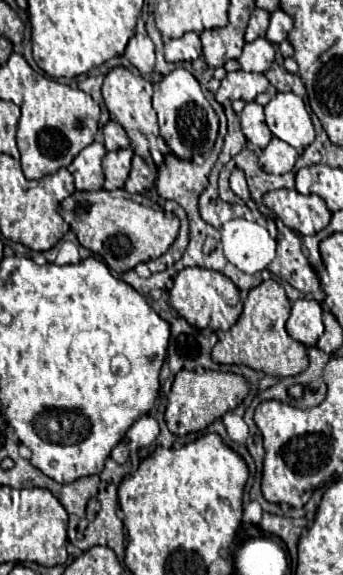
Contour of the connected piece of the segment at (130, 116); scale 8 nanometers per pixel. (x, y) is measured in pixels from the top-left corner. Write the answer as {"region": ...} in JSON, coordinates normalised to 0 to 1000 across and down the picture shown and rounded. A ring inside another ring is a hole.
{"region":[[[344,115],[309,129],[303,146],[297,146],[297,167],[303,167],[309,188],[321,195],[321,205],[350,212],[356,223],[367,226],[367,233],[391,254],[391,268],[402,268],[426,282],[437,278],[437,285],[449,285],[449,289],[472,289],[478,275],[490,268],[490,254],[478,250],[472,237],[466,237],[455,191],[443,188],[443,143]]]}

